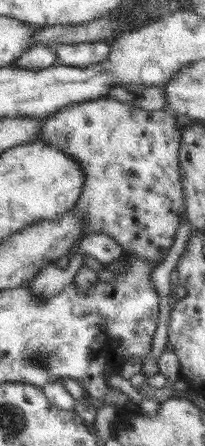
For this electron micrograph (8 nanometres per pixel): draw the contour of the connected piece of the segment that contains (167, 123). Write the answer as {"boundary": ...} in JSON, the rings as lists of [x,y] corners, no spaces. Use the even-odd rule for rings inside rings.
{"boundary":[[[98,97],[64,106],[52,112],[42,124],[37,141],[71,155],[83,171],[84,187],[73,207],[85,221],[82,238],[90,233],[105,233],[122,246],[124,254],[131,253],[155,265],[163,262],[174,243],[183,215],[187,218],[179,170],[181,131],[174,118],[167,111],[142,110],[117,99]]]}

